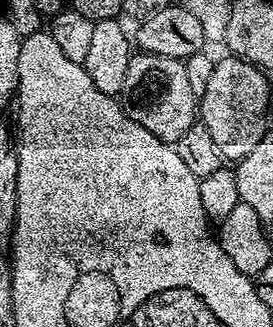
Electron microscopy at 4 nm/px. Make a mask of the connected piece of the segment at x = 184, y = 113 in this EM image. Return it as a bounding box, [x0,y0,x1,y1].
[117,52,197,145]

